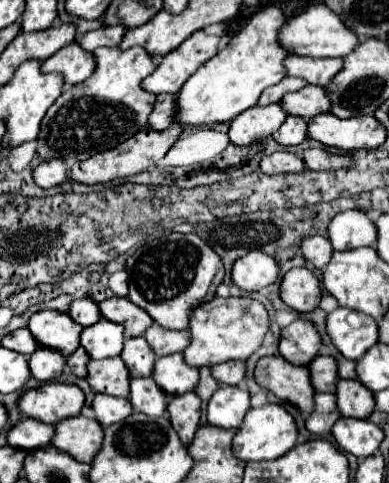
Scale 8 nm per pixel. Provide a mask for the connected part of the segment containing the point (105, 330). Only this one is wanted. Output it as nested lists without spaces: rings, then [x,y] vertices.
[[[101,318],[97,324],[83,328],[81,346],[93,360],[119,356],[123,350],[123,326]]]

